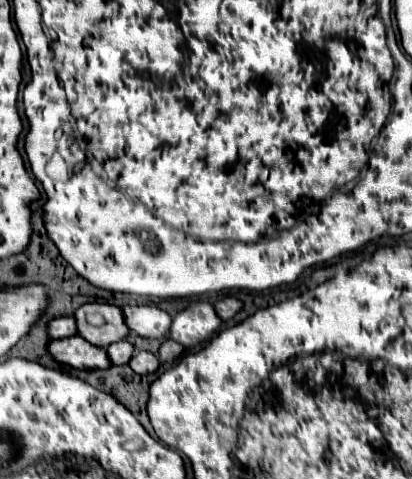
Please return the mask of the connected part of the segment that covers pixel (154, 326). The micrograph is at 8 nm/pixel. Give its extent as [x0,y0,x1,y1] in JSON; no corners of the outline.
[124,305,172,339]

